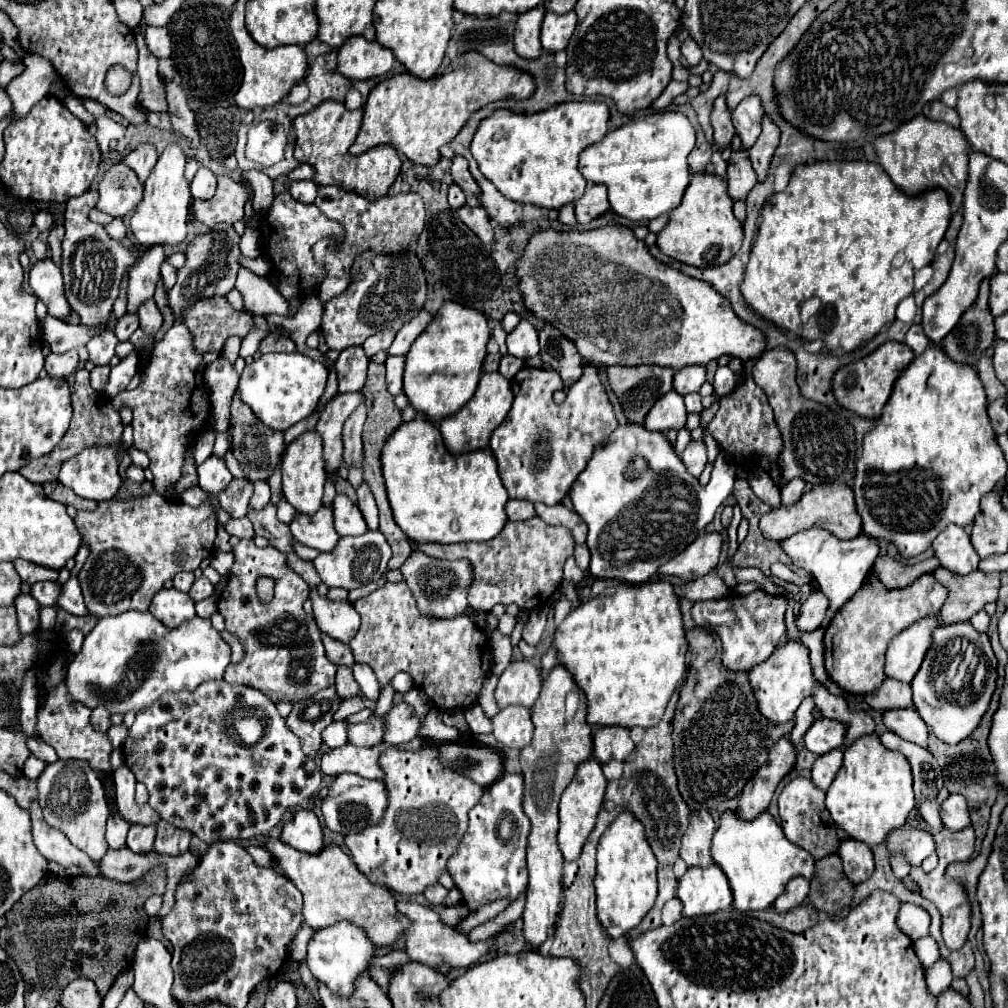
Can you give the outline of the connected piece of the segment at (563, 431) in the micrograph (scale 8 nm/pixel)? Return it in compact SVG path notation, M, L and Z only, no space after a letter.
M525 366L511 380L511 390L515 394L513 408L509 410L505 422L493 432L491 444L489 444L489 448L497 460L499 476L503 480L503 486L507 490L509 498L529 500L533 504L543 502L547 506L561 504L561 500L567 496L567 492L571 490L577 476L585 470L585 466L593 454L593 448L603 444L607 440L607 436L617 428L617 418L613 414L605 388L601 386L601 380L593 366L585 366L581 380L569 388L567 402L563 402L563 404L555 404L551 398L553 392L559 388L563 388L561 376L555 370L547 370L547 368Z

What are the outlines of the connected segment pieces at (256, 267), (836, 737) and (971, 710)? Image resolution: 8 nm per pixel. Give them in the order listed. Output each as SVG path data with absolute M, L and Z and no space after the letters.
M239 256L239 266L245 266L247 270L255 272L257 276L265 276L269 274L271 266L269 266L269 260L265 256L257 256L257 258L245 258L245 256Z
M817 718L813 720L811 728L805 732L803 742L809 752L821 756L835 748L841 748L843 734L845 734L845 726L841 722L829 718Z
M959 622L959 624L965 624L965 628L959 630L959 634L963 634L963 636L959 636L959 638L967 638L971 644L979 646L979 648L983 650L985 658L987 658L987 678L985 678L985 688L983 688L983 692L977 694L977 698L975 698L973 702L969 702L967 706L953 706L953 704L949 704L949 702L937 698L937 696L935 696L935 686L933 686L933 682L931 682L931 662L933 662L931 656L923 660L919 672L915 674L915 678L913 678L913 682L911 682L913 708L915 708L915 710L919 712L919 716L925 720L929 732L935 734L939 740L943 740L945 744L957 744L957 742L961 742L963 738L967 738L969 732L973 732L973 730L977 728L977 722L981 722L981 716L985 714L985 710L987 710L987 706L989 706L991 694L993 694L993 690L995 690L995 678L997 678L997 676L993 676L997 666L995 666L995 662L993 662L993 658L991 658L991 656L995 656L995 654L993 654L993 650L989 650L989 648L991 648L991 642L989 642L987 634L977 632L969 622Z

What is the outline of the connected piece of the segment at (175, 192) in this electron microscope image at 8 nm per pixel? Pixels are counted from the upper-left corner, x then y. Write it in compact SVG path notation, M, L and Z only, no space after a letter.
M169 144L165 152L159 156L153 174L147 178L143 200L139 202L135 214L131 216L131 232L141 246L153 248L163 244L179 244L185 240L191 190L183 172L185 172L185 154L179 148L179 144Z

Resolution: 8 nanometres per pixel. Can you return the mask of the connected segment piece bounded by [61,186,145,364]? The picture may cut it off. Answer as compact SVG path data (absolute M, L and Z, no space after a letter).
M91 186L85 194L67 200L61 274L65 280L65 298L69 302L69 308L75 314L79 314L81 326L87 326L87 328L105 326L103 332L95 334L91 340L103 340L103 364L109 364L109 360L115 356L115 344L117 344L117 336L111 332L111 326L109 326L111 308L115 298L119 296L123 276L141 260L145 252L139 246L137 248L123 246L121 242L109 238L101 224L93 224L87 214L89 210L95 208L95 202L97 202L95 186Z

